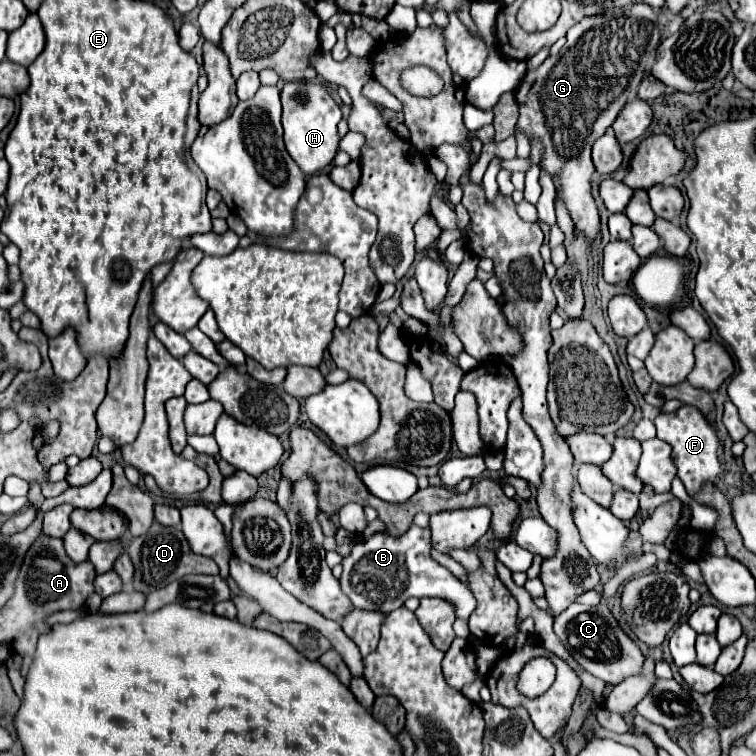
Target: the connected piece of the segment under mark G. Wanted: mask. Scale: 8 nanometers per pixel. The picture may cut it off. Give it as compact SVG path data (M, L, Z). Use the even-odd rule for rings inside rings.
M646 3L632 5L612 15L600 13L586 17L568 31L560 53L548 57L536 71L526 73L516 91L516 101L520 105L518 127L528 137L542 139L544 159L540 167L550 175L560 175L562 199L574 227L590 241L600 233L600 217L592 197L590 177L594 167L602 175L614 173L624 159L610 125L626 105L630 89L634 91L640 85L648 57L660 43L656 25L658 15ZM590 149L594 163L590 159Z

